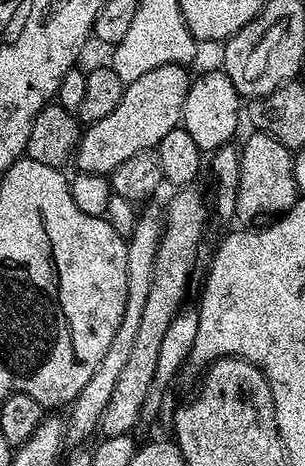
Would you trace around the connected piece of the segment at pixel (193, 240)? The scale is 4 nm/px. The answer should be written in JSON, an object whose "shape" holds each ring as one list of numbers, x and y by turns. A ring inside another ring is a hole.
{"shape":[[179,189,174,192,171,204,165,210,165,222,163,224,163,236,161,245,157,249,157,261,153,269,153,285,149,288,149,297,145,297,145,313,141,316,141,325,137,329,137,342,133,345,129,362,123,366,117,386,113,389,113,397,109,397,109,405,105,413,101,413,99,431,106,437,132,434,135,426,143,419,143,406,147,400,147,394,151,388,151,382,157,369,157,353,161,350,161,337,165,337,165,329,169,329,169,323,173,317,188,302,187,286,191,283,191,274,199,263,199,250,203,247,203,234,207,231,207,211,209,215,209,203,195,192,195,189]]}

